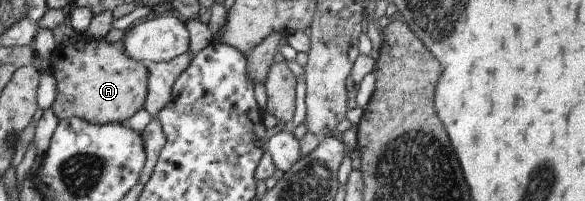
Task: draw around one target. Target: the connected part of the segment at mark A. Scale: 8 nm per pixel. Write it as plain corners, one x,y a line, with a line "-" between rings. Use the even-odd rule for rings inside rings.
74,34
65,46
60,44
53,48
48,63
56,81
56,95
51,109
58,120
75,117
96,125
122,124
143,106
147,90
147,68
142,67
140,61
126,57
124,43
120,40
106,43
104,38
88,40

